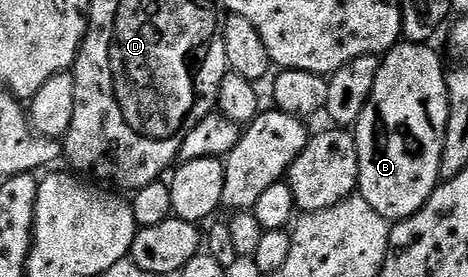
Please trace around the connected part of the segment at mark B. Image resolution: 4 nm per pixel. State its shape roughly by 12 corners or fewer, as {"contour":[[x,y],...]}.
{"contour":[[431,48],[380,58],[354,127],[358,192],[392,224],[441,181],[448,79]]}

